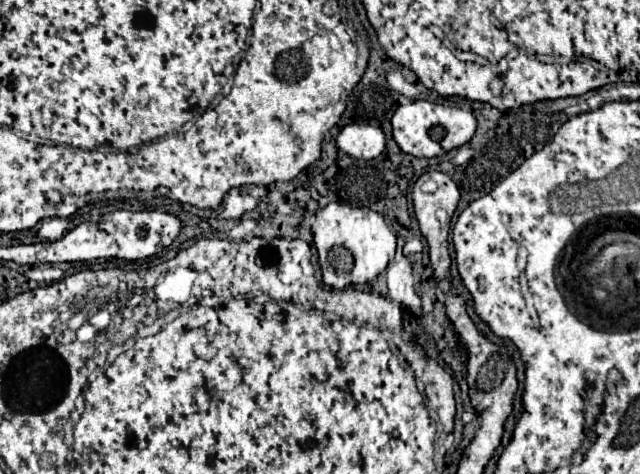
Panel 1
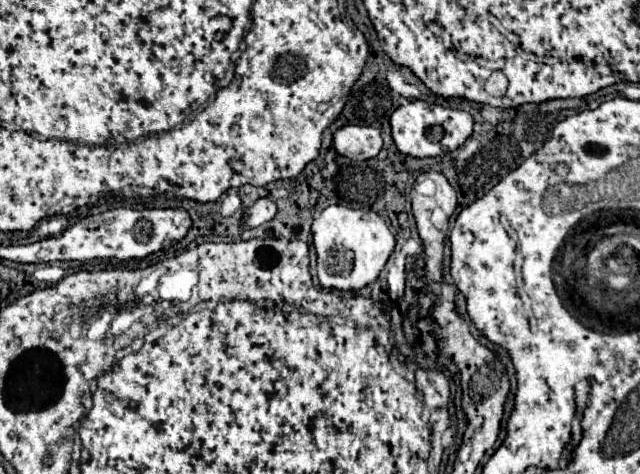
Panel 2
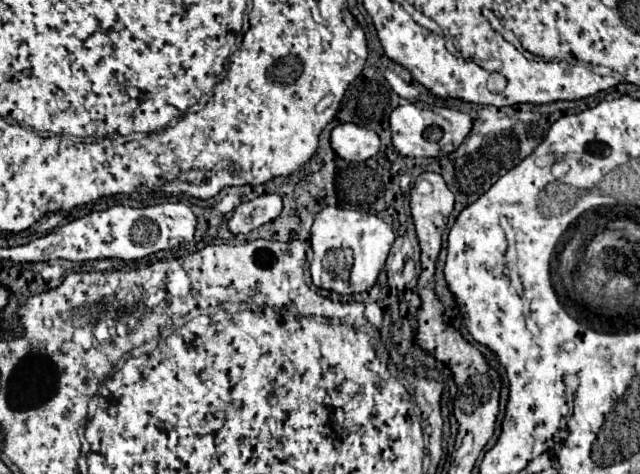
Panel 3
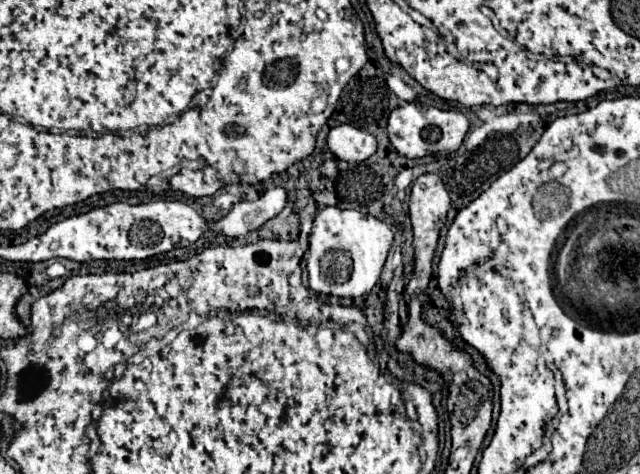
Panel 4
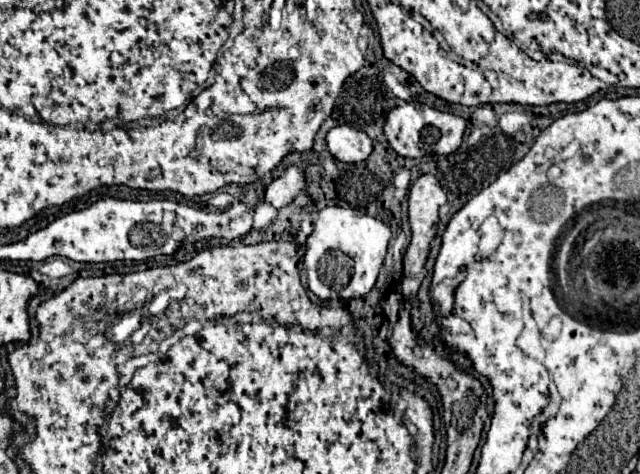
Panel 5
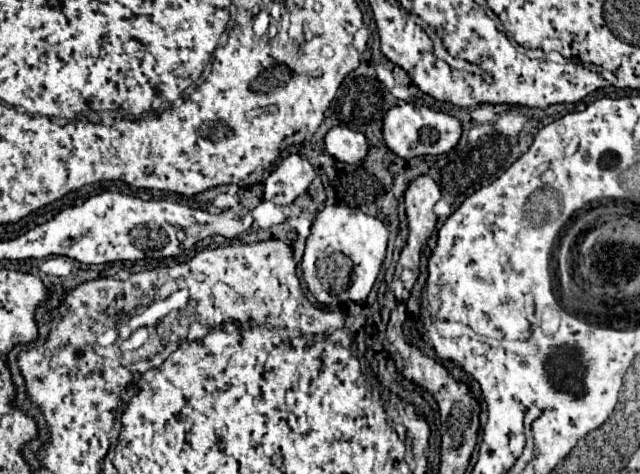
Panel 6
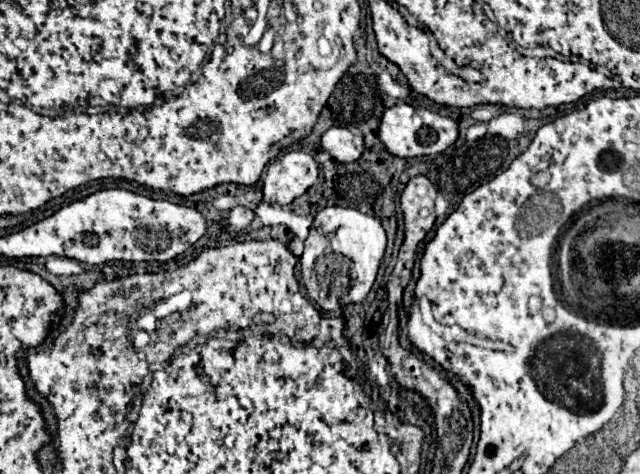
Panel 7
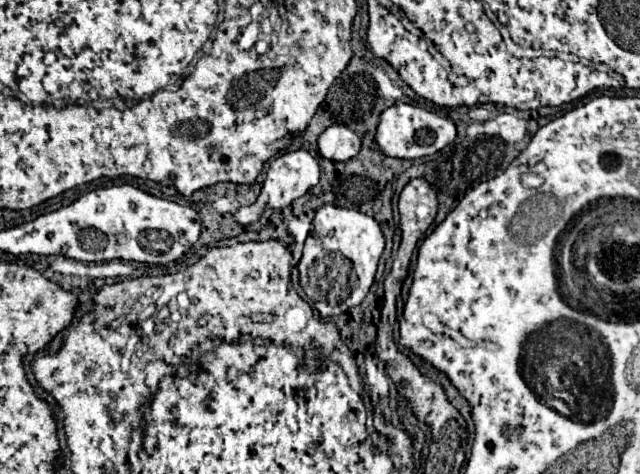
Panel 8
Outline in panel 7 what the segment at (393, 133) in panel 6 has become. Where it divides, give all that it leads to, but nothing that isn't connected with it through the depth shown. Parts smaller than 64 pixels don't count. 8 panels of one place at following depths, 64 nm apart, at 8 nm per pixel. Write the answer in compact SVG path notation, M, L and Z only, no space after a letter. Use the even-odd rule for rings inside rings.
M400 100L382 114L382 122L380 122L380 128L378 128L378 138L390 154L400 156L400 158L440 154L456 142L458 124L452 118L434 114L426 108L414 108L414 106Z

